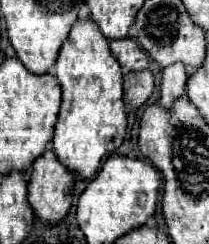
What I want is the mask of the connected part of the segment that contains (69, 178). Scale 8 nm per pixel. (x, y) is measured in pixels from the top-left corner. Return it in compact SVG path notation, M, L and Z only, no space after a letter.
M44 151L32 165L28 199L42 223L58 223L72 205L76 175L64 167L54 151Z

